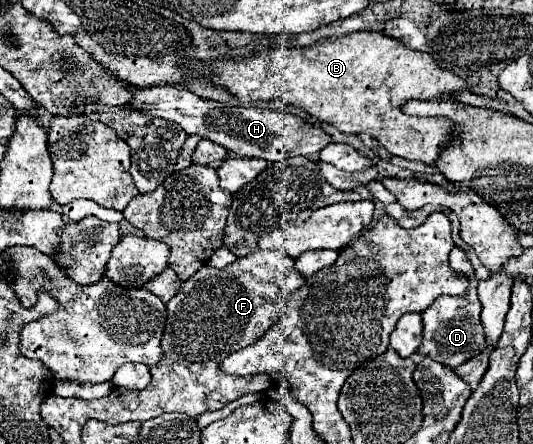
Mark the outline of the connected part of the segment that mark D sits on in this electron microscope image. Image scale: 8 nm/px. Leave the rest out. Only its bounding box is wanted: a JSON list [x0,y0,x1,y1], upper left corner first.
[416,247,486,369]

